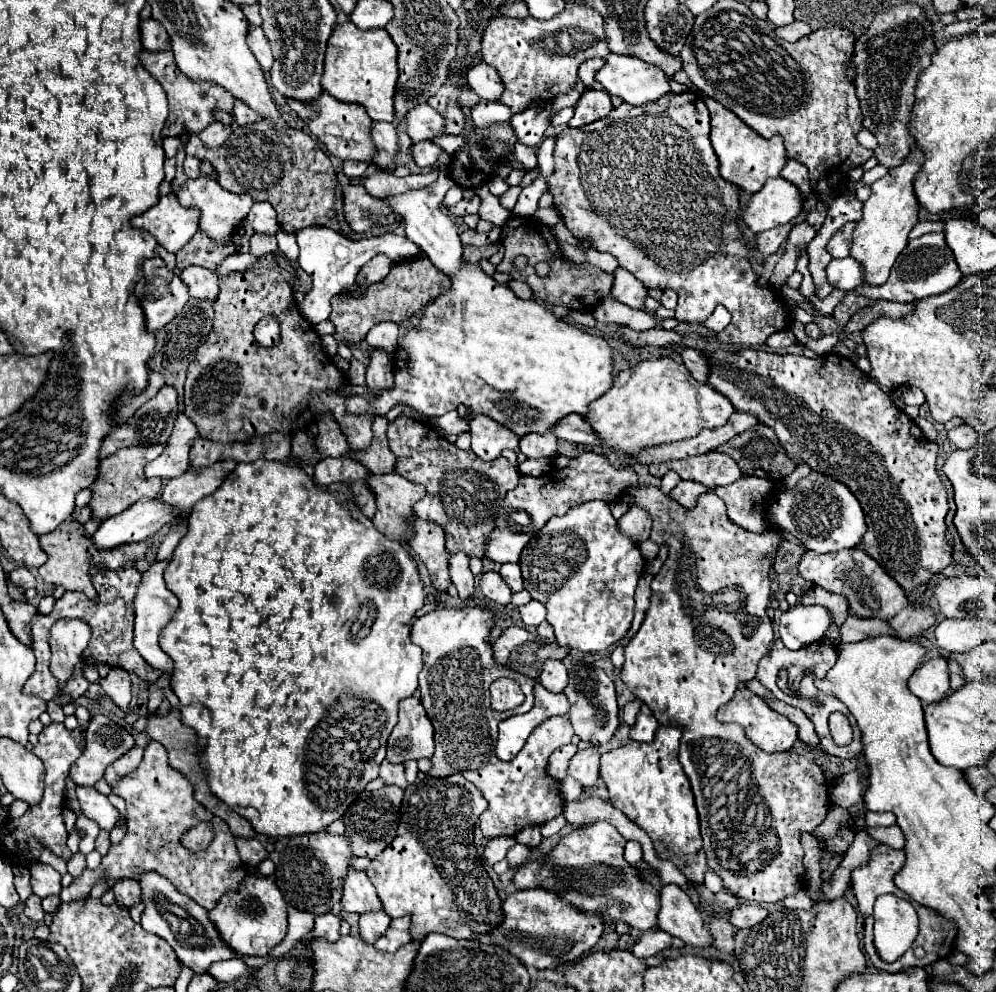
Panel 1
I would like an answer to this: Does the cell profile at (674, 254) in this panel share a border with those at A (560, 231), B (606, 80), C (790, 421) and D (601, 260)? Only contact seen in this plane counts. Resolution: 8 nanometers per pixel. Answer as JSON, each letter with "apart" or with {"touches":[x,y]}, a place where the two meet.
{"A":{"touches":[572,233]},"B":{"touches":[647,102]},"C":{"touches":[745,347]},"D":{"touches":[604,252]}}

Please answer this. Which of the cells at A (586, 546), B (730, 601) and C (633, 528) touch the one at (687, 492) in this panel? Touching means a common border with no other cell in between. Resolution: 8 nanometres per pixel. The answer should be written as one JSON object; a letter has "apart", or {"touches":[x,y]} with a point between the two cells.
{"A":"apart","B":{"touches":[687,506]},"C":"apart"}

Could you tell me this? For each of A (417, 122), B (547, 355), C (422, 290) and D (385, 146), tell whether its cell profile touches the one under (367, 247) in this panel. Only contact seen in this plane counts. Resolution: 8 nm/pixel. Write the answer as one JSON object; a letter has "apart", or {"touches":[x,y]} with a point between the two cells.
{"A":"apart","B":{"touches":[413,242]},"C":{"touches":[331,304]},"D":"apart"}

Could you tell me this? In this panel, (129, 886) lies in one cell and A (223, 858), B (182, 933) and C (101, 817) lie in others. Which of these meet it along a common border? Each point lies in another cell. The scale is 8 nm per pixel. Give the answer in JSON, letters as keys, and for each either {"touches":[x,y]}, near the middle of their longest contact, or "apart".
{"A":{"touches":[124,878]},"B":{"touches":[140,890]},"C":"apart"}

